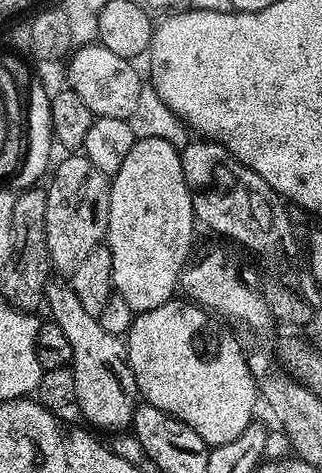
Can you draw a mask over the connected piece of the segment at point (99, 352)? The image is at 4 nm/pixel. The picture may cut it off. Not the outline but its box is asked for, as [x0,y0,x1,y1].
[44,283,140,434]

